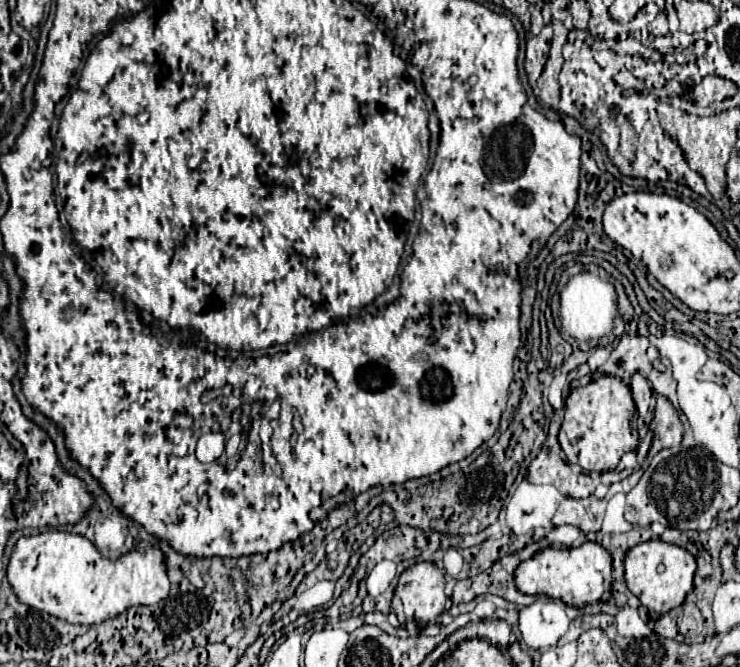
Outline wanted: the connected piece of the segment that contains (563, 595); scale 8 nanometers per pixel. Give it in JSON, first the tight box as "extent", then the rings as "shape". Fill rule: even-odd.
{"extent":[515,543,611,607],"shape":[[[583,543],[581,547],[545,547],[531,559],[519,563],[515,569],[515,583],[521,593],[527,595],[547,595],[561,599],[567,605],[583,607],[599,601],[605,591],[611,589],[611,555],[599,543]]]}

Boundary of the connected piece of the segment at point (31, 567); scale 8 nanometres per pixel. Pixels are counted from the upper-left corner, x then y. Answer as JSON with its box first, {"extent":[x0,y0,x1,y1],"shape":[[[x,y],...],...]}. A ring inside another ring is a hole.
{"extent":[7,531,169,625],"shape":[[[63,531],[21,537],[11,555],[7,577],[23,605],[79,625],[99,625],[135,605],[159,603],[169,593],[167,559],[159,547],[141,541],[119,559],[107,559],[83,535]],[[93,569],[99,573],[99,581],[93,581]]]}

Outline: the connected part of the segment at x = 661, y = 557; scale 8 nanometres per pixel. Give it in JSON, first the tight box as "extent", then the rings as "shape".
{"extent":[625,539,697,615],"shape":[[[651,539],[629,549],[625,557],[627,565],[627,587],[629,591],[655,615],[663,615],[673,607],[681,605],[687,593],[693,589],[693,575],[697,569],[695,557],[679,545]]]}

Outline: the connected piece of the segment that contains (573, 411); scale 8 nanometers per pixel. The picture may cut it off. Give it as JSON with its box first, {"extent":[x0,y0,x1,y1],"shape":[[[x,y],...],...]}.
{"extent":[559,375,637,473],"shape":[[[609,375],[591,379],[587,385],[575,387],[565,401],[565,419],[559,429],[559,445],[565,451],[567,461],[577,463],[583,471],[597,471],[597,473],[605,469],[613,471],[621,455],[627,451],[635,451],[637,447],[637,409],[629,387],[621,379]]]}

